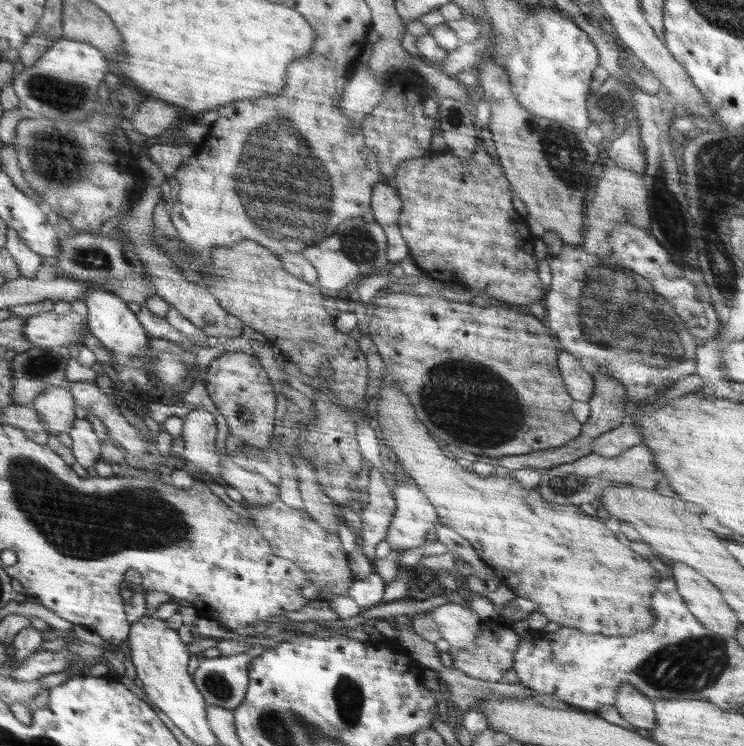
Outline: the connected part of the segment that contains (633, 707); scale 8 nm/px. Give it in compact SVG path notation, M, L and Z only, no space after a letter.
M622 683L617 688L613 707L633 726L651 729L656 724L653 701L632 685Z

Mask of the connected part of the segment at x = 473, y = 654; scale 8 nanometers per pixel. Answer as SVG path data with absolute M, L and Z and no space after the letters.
M483 628L475 640L477 644L473 649L450 647L447 651L453 658L453 668L461 670L466 674L485 680L486 682L501 682L504 673L513 668L513 656L519 645L519 636L512 628L505 628L502 632L495 633Z

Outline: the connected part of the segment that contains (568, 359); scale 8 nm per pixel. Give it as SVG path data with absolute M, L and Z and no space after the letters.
M561 351L557 358L557 368L568 395L580 402L588 402L592 398L595 390L594 379L577 358Z

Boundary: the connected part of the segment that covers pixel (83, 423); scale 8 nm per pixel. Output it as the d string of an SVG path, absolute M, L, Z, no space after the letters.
M75 419L69 434L74 441L72 452L78 464L84 468L94 467L100 459L100 442L93 424L88 419Z

